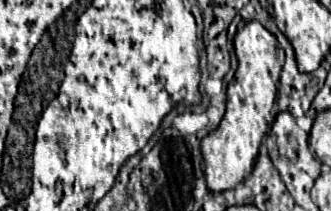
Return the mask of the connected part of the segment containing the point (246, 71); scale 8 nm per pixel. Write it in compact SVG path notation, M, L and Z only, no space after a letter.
M248 21L242 29L238 29L234 37L234 49L238 57L238 69L226 91L226 113L220 125L210 131L200 145L204 157L204 175L210 191L232 189L246 175L250 175L258 147L274 121L270 109L276 101L276 85L284 65L284 49L278 45L278 39L258 21Z

